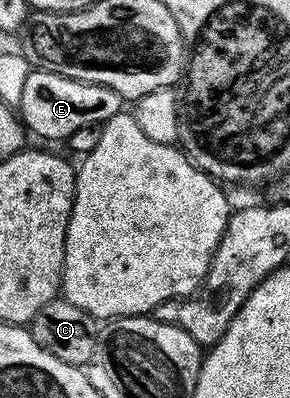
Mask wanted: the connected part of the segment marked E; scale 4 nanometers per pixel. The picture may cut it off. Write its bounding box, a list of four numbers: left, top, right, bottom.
[19,68,122,140]

